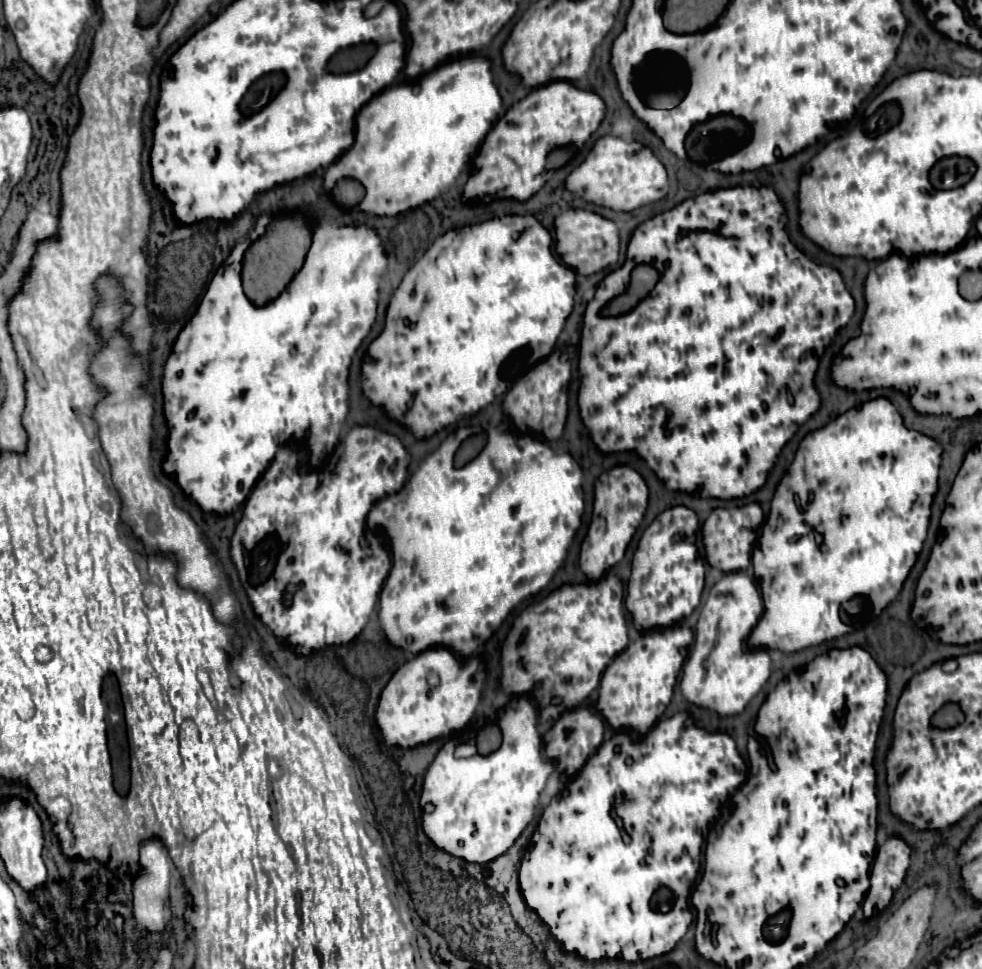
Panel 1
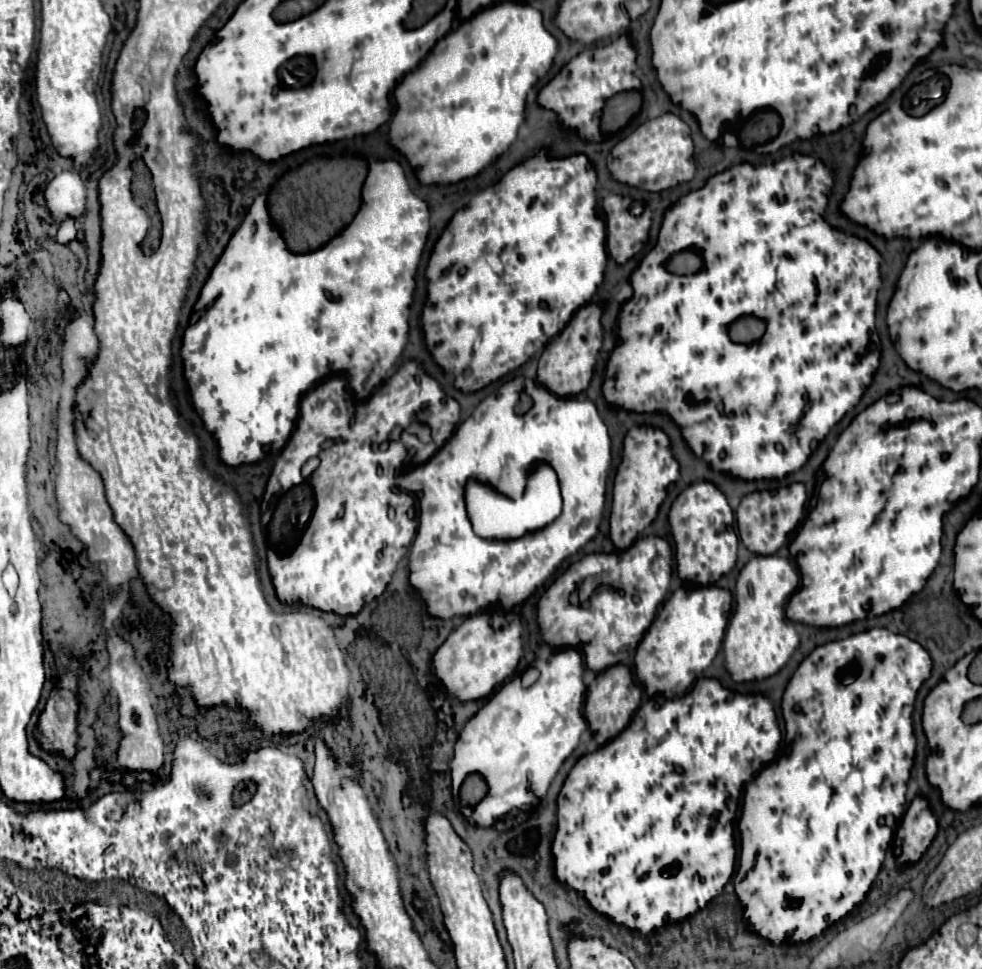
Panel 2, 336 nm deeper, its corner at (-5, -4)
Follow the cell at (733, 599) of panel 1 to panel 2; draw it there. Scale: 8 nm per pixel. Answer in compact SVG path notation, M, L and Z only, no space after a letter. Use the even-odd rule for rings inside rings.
M757 555L741 569L733 591L735 611L723 639L725 669L733 681L763 681L779 673L791 659L799 645L799 635L793 623L785 617L785 605L797 587L799 573L795 563L787 557Z

